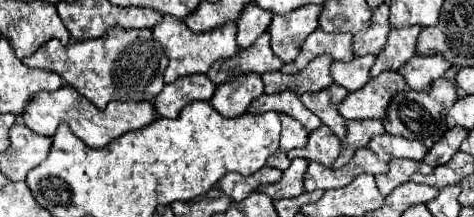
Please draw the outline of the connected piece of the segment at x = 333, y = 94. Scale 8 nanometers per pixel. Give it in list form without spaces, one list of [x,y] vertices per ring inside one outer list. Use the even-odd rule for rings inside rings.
[[[329,85],[327,89],[321,89],[317,93],[303,93],[301,101],[303,105],[313,111],[339,139],[343,139],[345,135],[345,119],[339,115],[337,107],[339,103],[345,99],[347,89],[339,87],[339,85]]]

